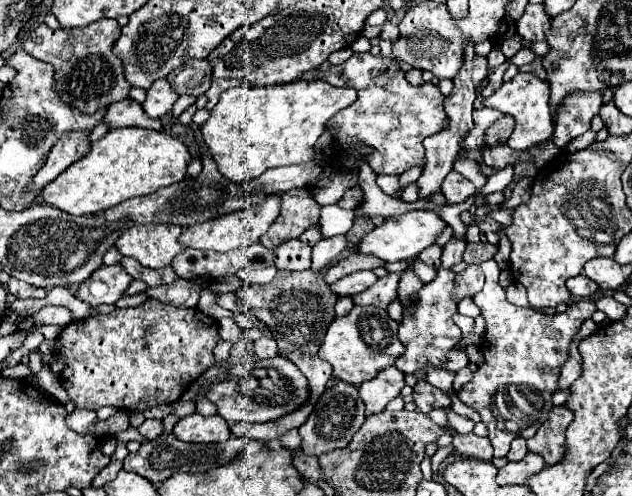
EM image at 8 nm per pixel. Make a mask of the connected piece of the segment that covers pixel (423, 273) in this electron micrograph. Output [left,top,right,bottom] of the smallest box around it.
[413,259,435,283]

